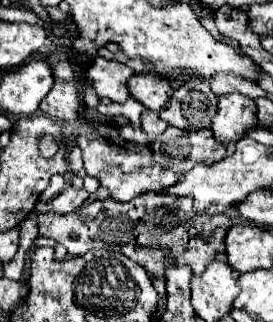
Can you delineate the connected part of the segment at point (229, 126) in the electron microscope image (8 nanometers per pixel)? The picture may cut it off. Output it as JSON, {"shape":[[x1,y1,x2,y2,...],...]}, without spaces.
{"shape":[[228,93,218,97,218,113,212,119,212,131,218,141,242,139,248,127,254,127,256,105,242,93]]}

